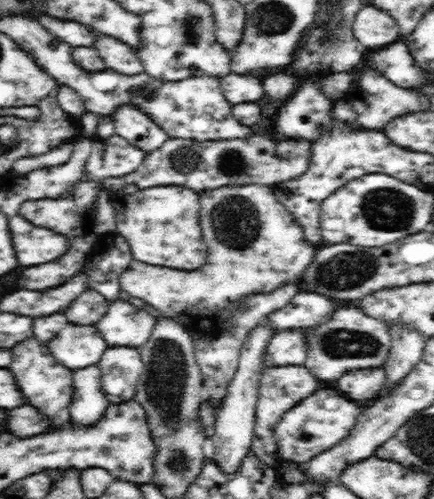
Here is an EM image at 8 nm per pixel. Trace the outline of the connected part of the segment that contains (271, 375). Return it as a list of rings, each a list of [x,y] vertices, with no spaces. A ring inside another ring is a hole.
[[[285,365],[274,368],[265,367],[259,379],[259,391],[257,393],[256,418],[254,423],[254,438],[251,451],[266,464],[272,465],[277,458],[277,444],[273,437],[273,429],[278,425],[279,419],[289,409],[293,408],[309,397],[313,391],[317,391],[323,383],[315,378],[310,369],[305,366]]]

